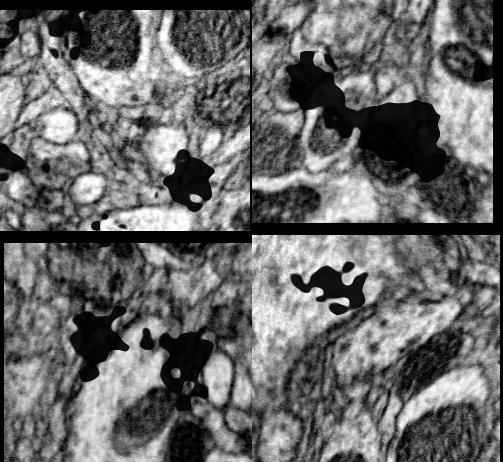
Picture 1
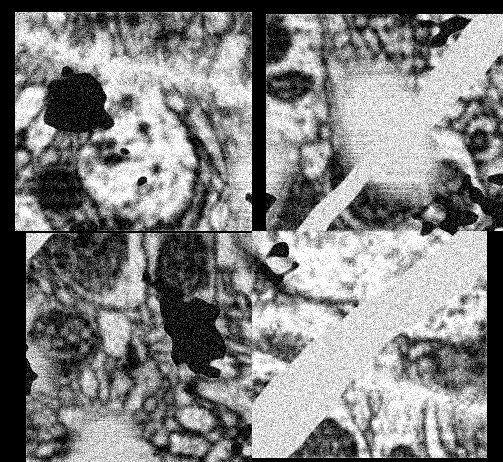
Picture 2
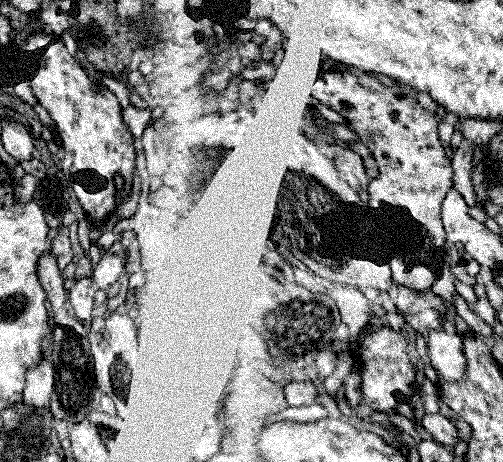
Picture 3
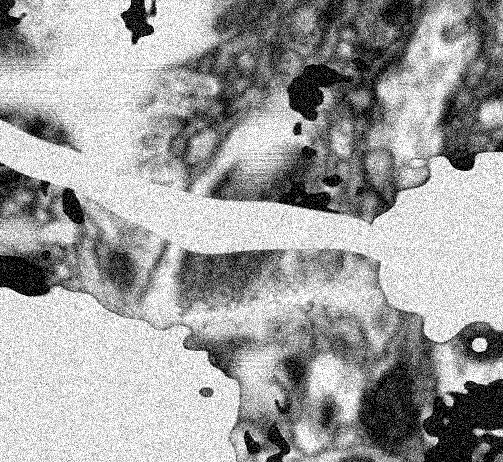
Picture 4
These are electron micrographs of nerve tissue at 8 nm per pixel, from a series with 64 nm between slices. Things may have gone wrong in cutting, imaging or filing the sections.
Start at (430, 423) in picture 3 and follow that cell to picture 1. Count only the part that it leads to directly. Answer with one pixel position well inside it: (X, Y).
(85, 189)

